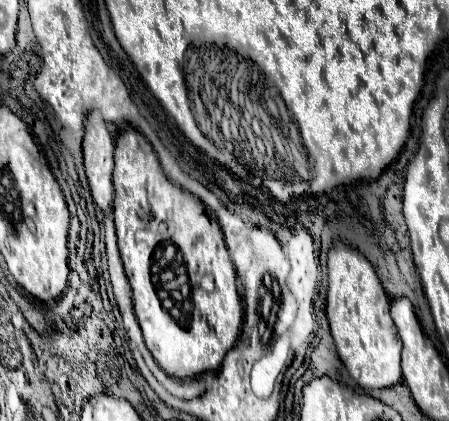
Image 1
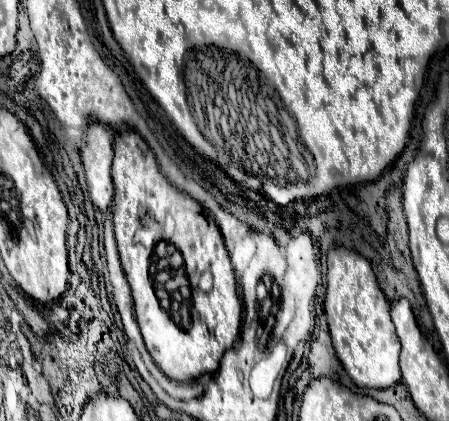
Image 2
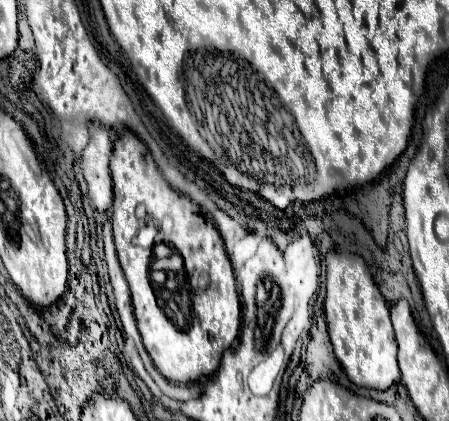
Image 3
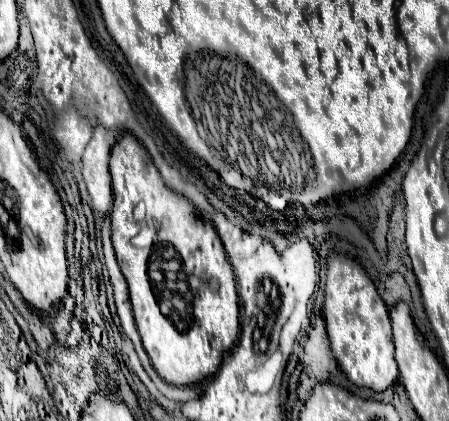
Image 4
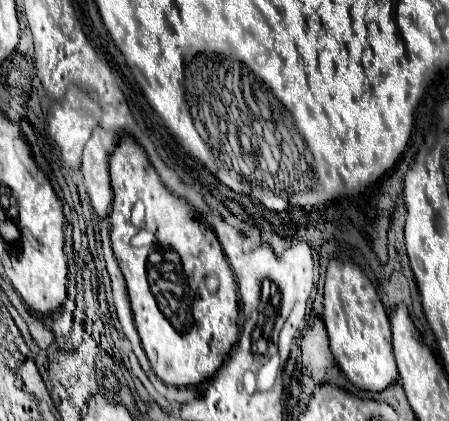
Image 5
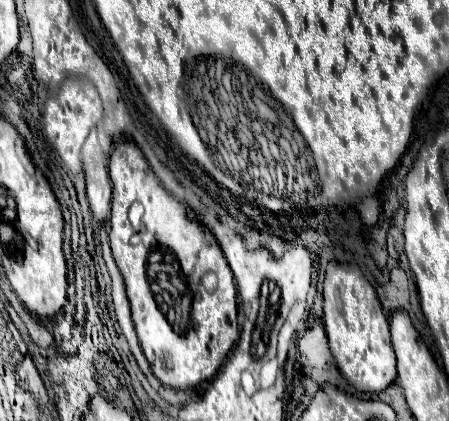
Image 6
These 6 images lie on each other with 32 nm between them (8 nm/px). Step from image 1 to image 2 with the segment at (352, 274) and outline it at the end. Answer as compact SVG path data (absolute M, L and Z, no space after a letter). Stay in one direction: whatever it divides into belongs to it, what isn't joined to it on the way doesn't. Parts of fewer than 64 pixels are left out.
M336 246L328 252L326 264L328 290L324 300L324 312L338 360L360 388L394 386L402 380L402 372L398 366L400 340L390 320L390 300L380 290L370 262L354 250Z

